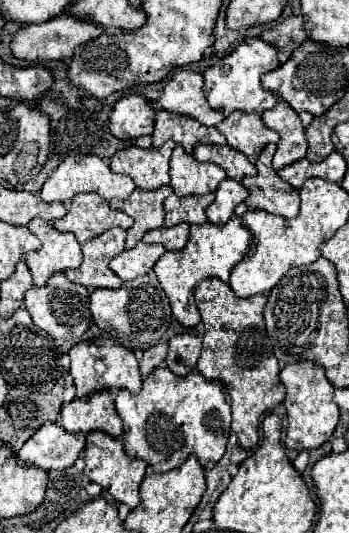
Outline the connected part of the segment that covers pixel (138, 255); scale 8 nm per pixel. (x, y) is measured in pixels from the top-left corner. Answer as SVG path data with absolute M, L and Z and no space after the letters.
M139 241L131 251L123 251L117 257L111 259L111 269L115 275L119 275L123 281L131 281L139 275L145 275L153 269L155 261L165 253L163 245L147 245Z

